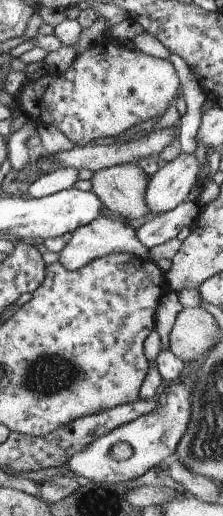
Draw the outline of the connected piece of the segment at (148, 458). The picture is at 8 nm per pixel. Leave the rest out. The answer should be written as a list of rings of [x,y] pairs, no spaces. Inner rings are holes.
[[[189,365],[186,367],[181,380],[171,384],[163,384],[156,395],[158,405],[154,411],[151,411],[151,414],[137,417],[134,421],[121,425],[119,428],[95,439],[86,448],[74,452],[62,464],[62,467],[72,473],[73,476],[83,477],[88,482],[117,484],[136,479],[151,467],[162,466],[165,459],[176,452],[177,443],[183,436],[189,420],[192,370],[194,370],[194,365]],[[121,442],[127,443],[131,448],[131,456],[127,457],[125,461],[117,461],[111,457],[111,447],[115,443]]]

